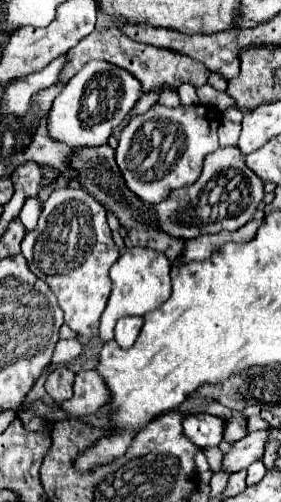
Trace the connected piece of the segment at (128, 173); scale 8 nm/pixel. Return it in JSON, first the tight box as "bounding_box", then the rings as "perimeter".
{"bounding_box":[116,104,220,204],"perimeter":[[[154,104],[146,114],[134,116],[118,136],[116,164],[126,186],[146,204],[162,202],[172,190],[192,186],[200,174],[204,158],[218,150],[216,130],[220,114],[208,106],[166,108]]]}

